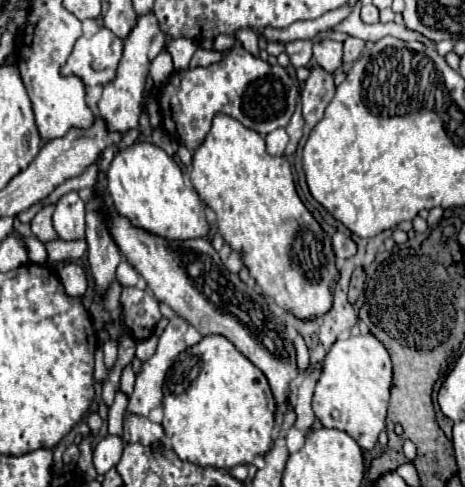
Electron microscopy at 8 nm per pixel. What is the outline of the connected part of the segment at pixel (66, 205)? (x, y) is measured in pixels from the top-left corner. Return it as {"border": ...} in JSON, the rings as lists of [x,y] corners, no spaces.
{"border":[[[76,191],[62,195],[54,207],[54,229],[60,239],[84,239],[84,201]]]}

